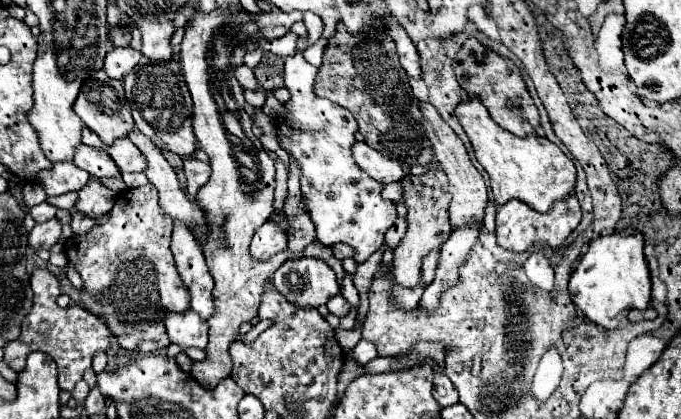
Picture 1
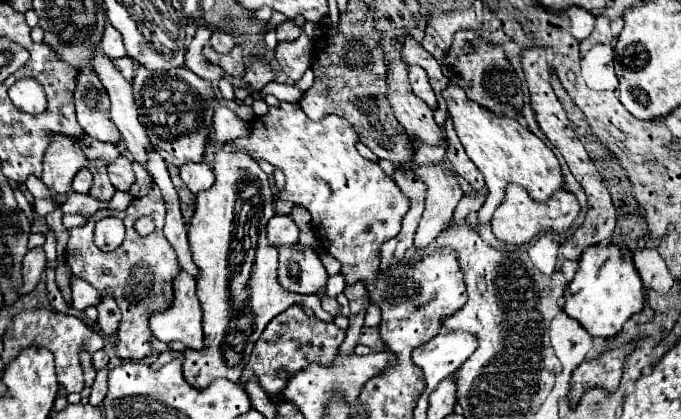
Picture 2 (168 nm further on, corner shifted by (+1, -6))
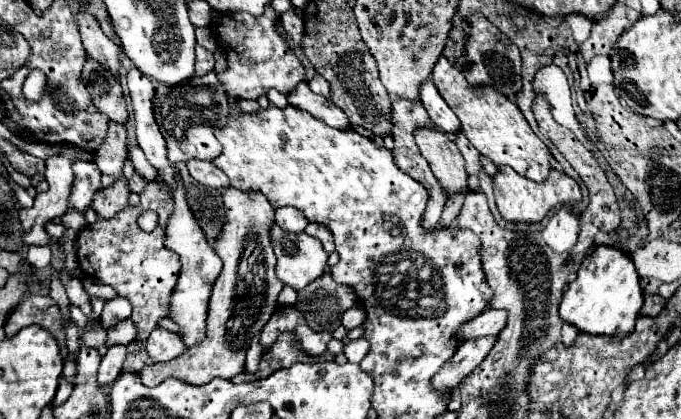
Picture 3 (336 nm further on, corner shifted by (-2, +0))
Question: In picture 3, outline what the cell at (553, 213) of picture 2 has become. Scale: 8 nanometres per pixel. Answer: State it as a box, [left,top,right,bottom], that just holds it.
[493,167,581,223]

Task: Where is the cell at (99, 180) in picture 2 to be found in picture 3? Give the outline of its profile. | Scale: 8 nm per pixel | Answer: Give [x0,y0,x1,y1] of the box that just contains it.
[95,123,127,177]

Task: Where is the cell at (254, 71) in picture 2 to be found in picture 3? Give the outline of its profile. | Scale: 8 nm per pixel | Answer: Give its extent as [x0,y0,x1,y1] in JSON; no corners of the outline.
[213,5,307,99]

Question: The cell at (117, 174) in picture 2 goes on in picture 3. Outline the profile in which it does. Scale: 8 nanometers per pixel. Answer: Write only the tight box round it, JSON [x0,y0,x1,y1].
[91,179,129,219]

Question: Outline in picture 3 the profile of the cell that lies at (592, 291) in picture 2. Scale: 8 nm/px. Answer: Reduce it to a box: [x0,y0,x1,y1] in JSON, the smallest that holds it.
[559,247,643,337]

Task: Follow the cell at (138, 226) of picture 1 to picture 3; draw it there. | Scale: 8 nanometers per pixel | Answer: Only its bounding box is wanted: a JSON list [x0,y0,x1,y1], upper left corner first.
[77,183,181,341]

